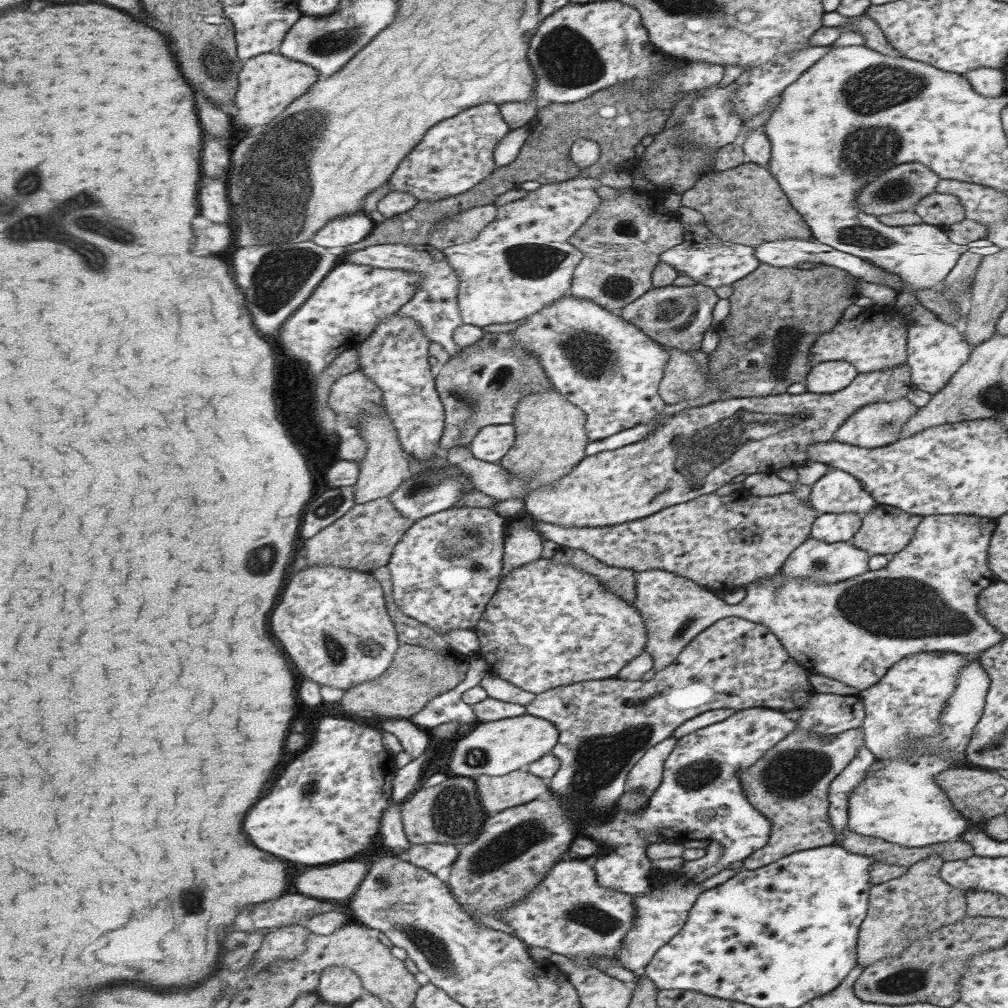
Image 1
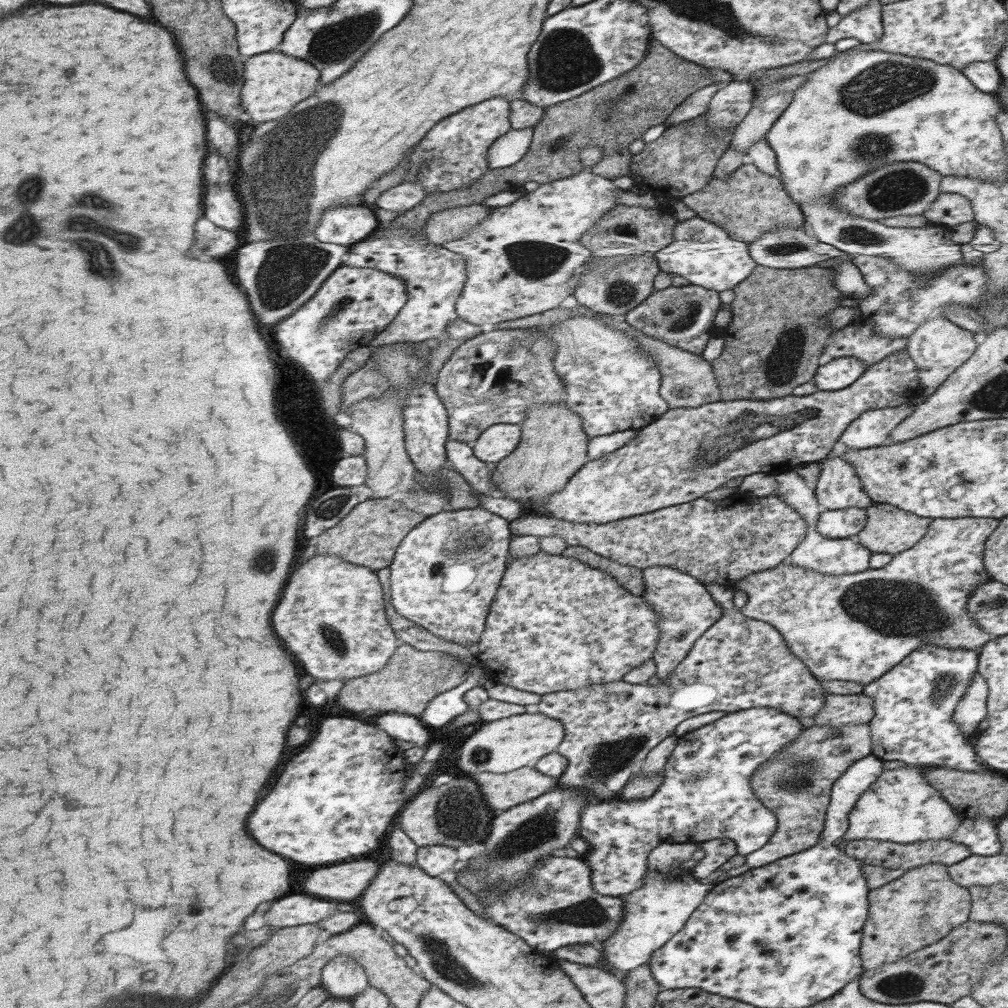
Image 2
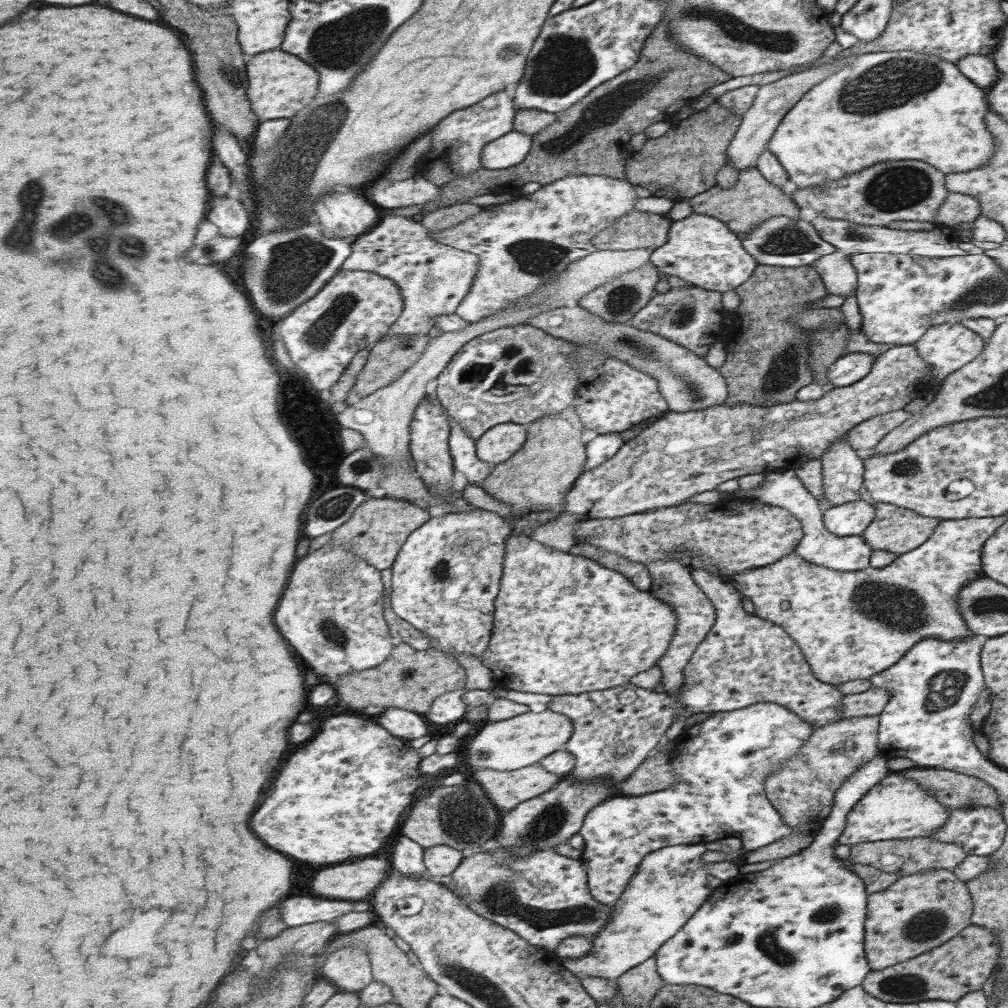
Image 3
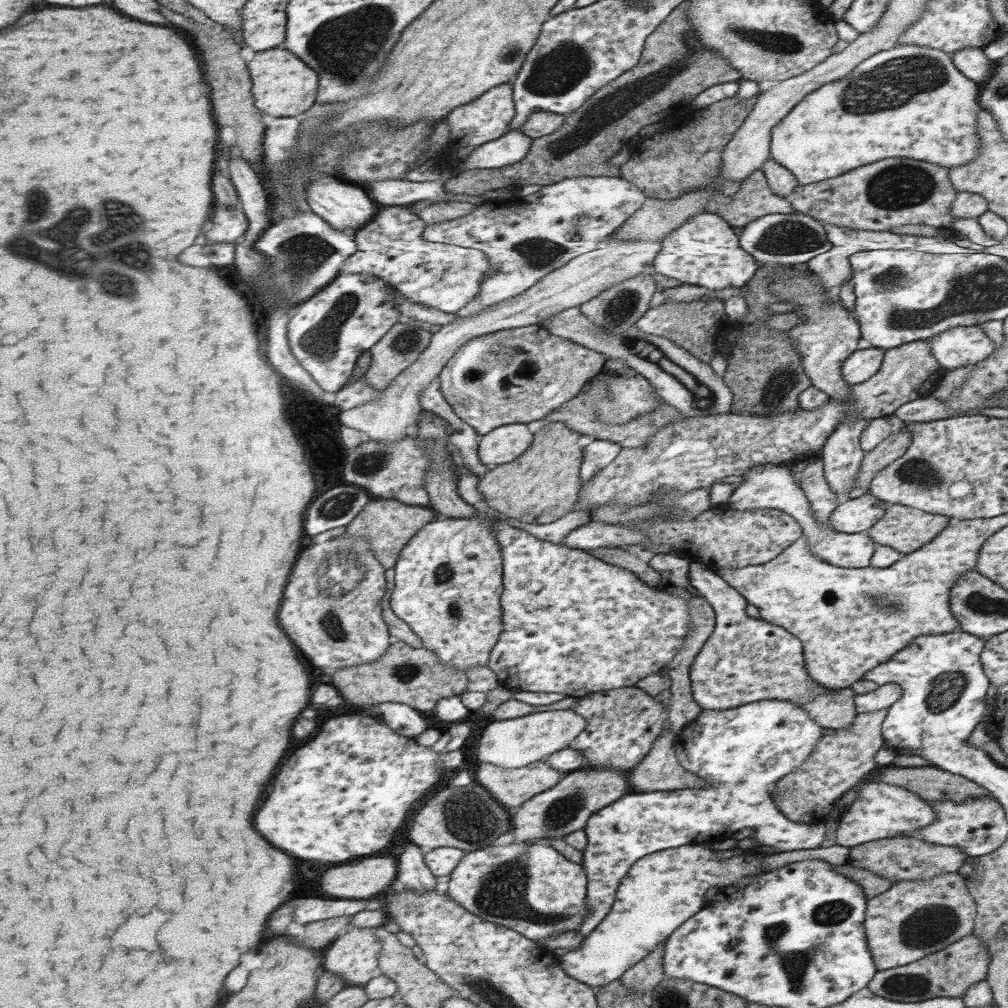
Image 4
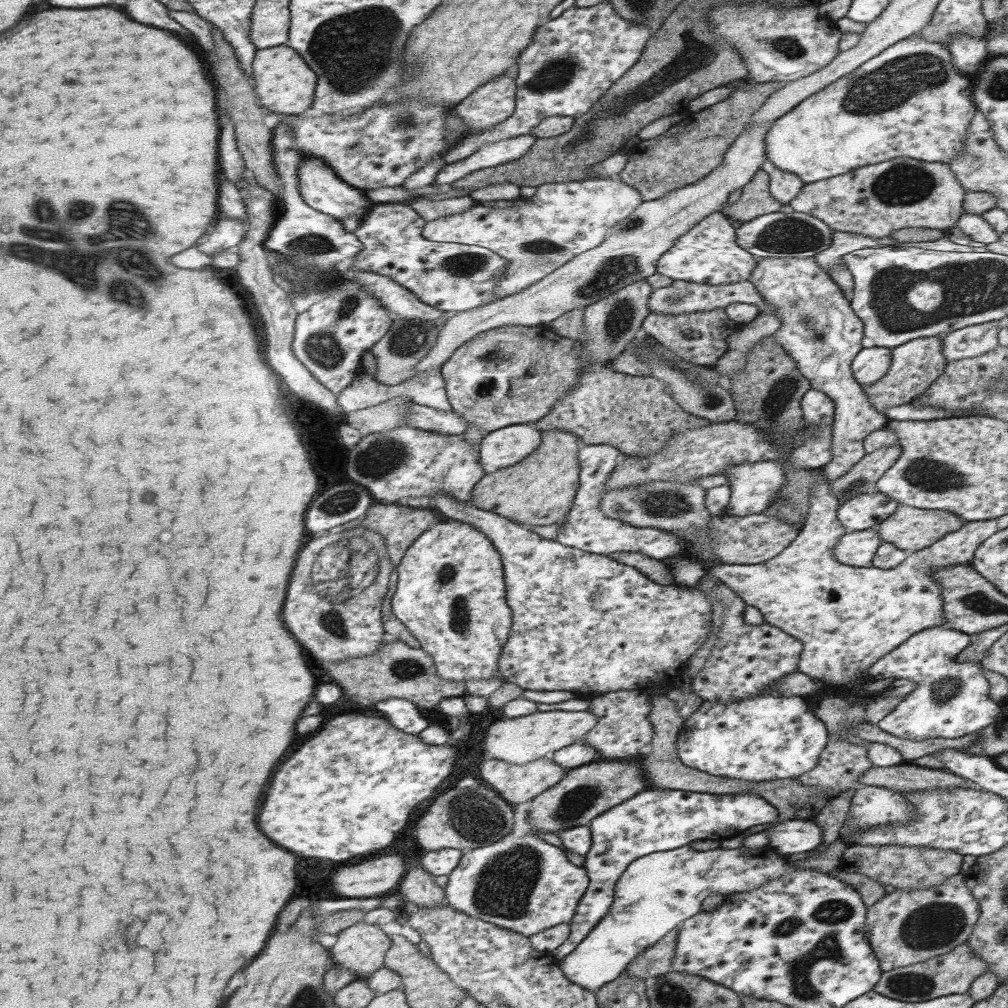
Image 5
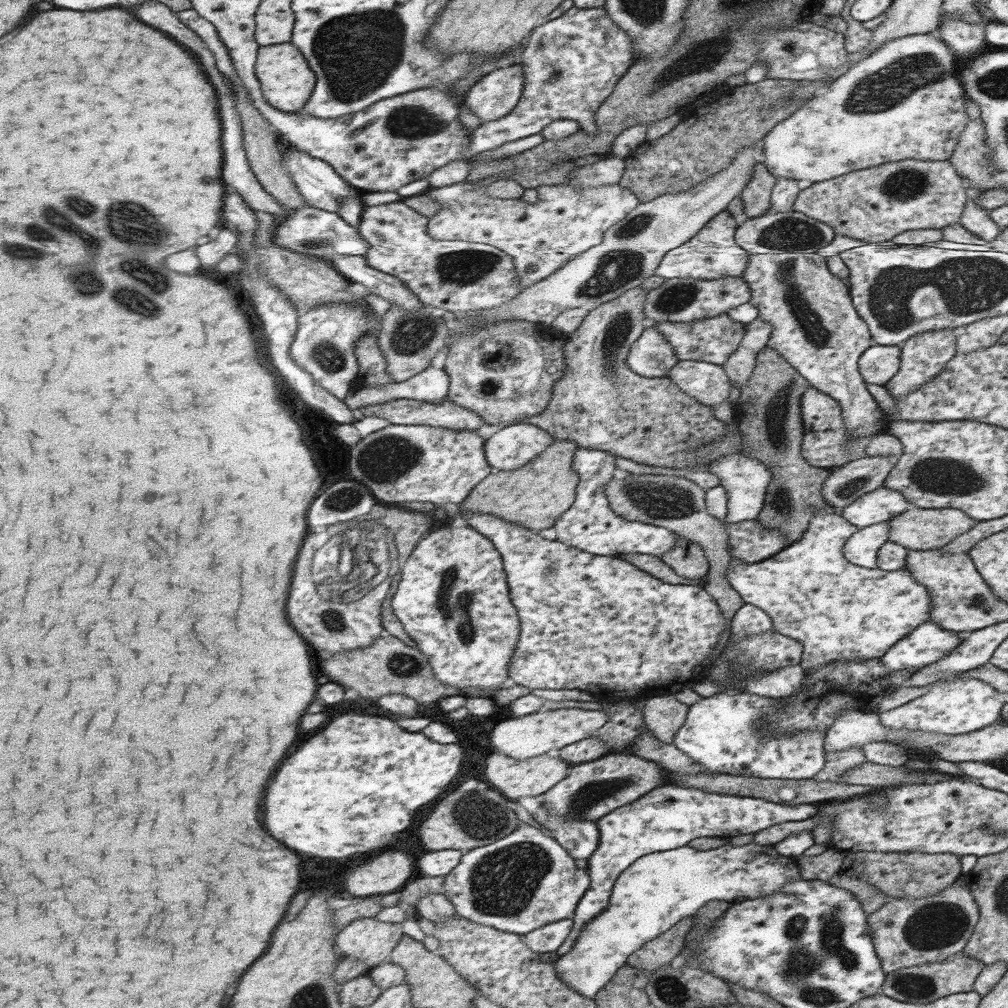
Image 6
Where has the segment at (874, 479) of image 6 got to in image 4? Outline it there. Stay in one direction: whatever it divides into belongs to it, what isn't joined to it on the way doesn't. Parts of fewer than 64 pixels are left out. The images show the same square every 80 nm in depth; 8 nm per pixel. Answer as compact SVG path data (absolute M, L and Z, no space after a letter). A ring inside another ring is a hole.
M908 423L906 426L899 430L899 433L891 435L890 438L885 438L885 440L879 442L874 449L864 452L863 464L860 466L860 472L857 473L857 482L855 482L855 488L857 490L866 490L868 491L869 483L873 479L873 474L879 472L882 468L885 468L887 465L893 463L899 456L902 456L907 449L909 442L911 442L911 433L909 433L910 424L921 424L921 423Z

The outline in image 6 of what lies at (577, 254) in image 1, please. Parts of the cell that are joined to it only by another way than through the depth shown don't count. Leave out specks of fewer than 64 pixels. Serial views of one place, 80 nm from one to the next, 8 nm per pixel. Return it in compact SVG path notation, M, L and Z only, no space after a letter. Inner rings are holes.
M461 181L449 186L442 186L439 188L430 188L425 194L431 197L433 200L440 202L441 212L437 212L435 216L430 220L428 224L428 233L436 239L449 239L450 241L464 240L467 242L478 242L487 243L489 246L497 247L499 250L505 251L505 254L511 255L514 260L514 269L516 270L516 283L525 288L545 277L548 277L551 273L555 272L557 269L561 268L567 260L573 258L575 254L583 253L585 249L591 249L592 246L599 245L603 240L604 233L607 232L609 228L616 224L617 221L624 220L629 213L640 204L639 199L631 190L627 190L623 186L618 184L602 184L601 186L586 186L585 188L580 188L580 186L569 186L565 184L559 185L540 185L537 187L536 191L538 194L538 200L535 203L530 204L520 199L500 199L491 198L486 195L486 188L488 184L479 184L473 189L474 183L468 183Z

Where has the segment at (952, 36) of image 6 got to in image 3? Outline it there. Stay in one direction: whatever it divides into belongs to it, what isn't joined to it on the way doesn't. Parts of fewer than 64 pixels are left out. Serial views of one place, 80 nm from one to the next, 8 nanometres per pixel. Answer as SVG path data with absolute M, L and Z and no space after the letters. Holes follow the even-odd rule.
M970 54L955 65L973 84L984 90L993 86L1000 75L993 60L985 55Z

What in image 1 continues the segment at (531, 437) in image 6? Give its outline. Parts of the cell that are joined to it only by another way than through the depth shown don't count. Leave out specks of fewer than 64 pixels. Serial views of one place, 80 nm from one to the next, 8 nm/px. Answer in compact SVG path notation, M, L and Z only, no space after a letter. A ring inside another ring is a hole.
M499 423L481 429L467 448L476 459L497 463L508 455L515 439L516 432L512 424Z

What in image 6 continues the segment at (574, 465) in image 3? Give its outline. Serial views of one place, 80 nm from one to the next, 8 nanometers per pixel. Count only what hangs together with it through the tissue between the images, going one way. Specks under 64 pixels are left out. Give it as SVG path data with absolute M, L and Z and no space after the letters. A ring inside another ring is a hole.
M553 437L553 443L544 453L521 468L490 472L471 491L467 500L456 506L456 510L462 513L490 514L535 532L553 526L556 518L571 508L575 501L579 480L576 471L572 470L572 458L577 448L573 441Z

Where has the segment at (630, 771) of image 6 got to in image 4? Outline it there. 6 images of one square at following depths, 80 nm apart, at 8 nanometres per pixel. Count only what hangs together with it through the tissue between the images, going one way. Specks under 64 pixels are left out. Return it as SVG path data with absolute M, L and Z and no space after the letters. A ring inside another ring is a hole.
M580 768L577 771L566 773L551 789L540 792L525 801L519 807L519 811L512 815L513 830L510 832L516 836L513 841L562 839L566 834L583 829L593 813L597 813L604 806L612 804L631 792L629 770Z

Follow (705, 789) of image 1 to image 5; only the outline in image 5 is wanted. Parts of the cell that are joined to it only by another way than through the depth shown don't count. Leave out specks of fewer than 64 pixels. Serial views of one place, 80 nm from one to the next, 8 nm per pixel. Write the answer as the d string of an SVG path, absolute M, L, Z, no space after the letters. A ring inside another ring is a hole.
M767 694L741 702L701 702L682 722L676 736L676 755L691 769L742 781L793 780L815 768L829 740L827 727L807 710L805 697L781 697ZM647 788L632 796L628 801L613 806L611 809L601 813L599 817L593 818L587 824L592 834L592 846L584 855L584 863L582 864L589 877L589 886L579 903L579 908L576 910L576 917L569 924L569 938L551 951L553 957L557 958L558 961L562 960L606 916L615 897L615 884L631 862L651 853L664 852L688 845L693 841L703 839L721 841L742 834L745 830L749 830L751 826L761 826L761 824L767 824L765 831L768 832L768 837L770 838L767 846L772 846L780 855L787 856L799 854L799 852L808 852L821 844L821 829L811 819L781 819L780 811L777 810L777 807L774 807L763 796L745 792L709 794L679 789Z

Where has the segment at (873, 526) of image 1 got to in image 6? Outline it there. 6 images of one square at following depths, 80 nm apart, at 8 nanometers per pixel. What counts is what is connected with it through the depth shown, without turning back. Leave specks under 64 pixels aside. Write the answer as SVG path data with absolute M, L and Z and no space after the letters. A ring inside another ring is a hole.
M910 506L905 512L892 517L888 523L890 536L888 540L899 544L908 551L941 549L952 542L954 538L968 532L974 524L975 519L969 518L965 511L957 509L921 509Z

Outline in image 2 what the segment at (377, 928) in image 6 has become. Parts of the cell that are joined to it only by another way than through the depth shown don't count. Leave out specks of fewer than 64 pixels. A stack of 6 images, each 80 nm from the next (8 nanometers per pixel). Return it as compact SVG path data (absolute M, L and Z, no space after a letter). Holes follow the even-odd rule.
M341 956L325 966L322 973L322 984L330 996L342 999L355 998L370 985L370 978L363 966L349 956Z

